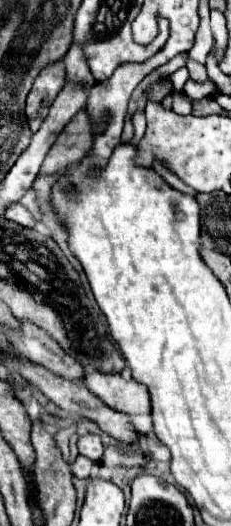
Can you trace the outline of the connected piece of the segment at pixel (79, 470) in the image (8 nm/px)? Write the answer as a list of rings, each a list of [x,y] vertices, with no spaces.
[[[77,456],[77,460],[71,464],[71,472],[73,472],[73,476],[77,476],[77,478],[89,478],[91,466],[93,466],[93,462],[91,462],[89,458]]]

